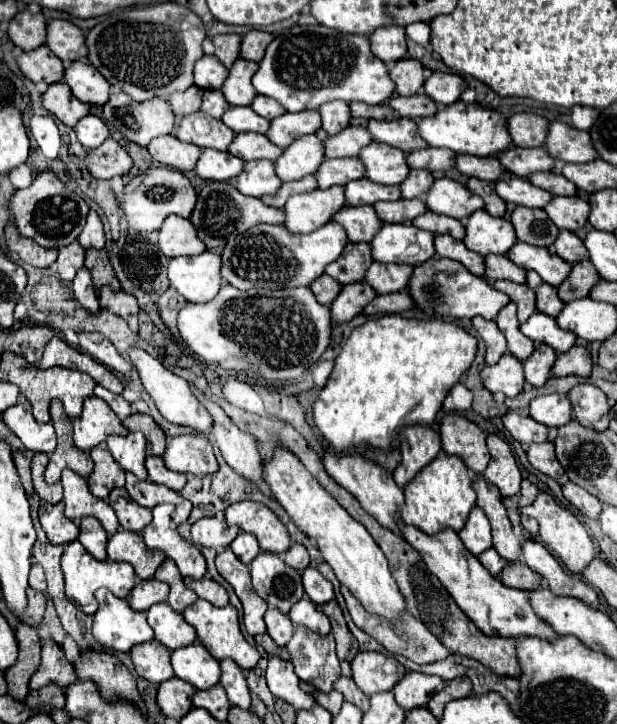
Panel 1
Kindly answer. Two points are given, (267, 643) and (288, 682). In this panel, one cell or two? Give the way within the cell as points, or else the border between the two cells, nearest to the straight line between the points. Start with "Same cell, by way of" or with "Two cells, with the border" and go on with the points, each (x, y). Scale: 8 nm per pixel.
Two cells, with the border (269, 657), (278, 656), (280, 657), (280, 659), (283, 660), (291, 660)

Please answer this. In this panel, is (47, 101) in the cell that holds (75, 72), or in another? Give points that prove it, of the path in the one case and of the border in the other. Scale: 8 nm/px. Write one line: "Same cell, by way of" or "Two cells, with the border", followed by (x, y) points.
Two cells, with the border (62, 81), (66, 82), (66, 85), (70, 87), (72, 95), (76, 99), (89, 103), (91, 106)

